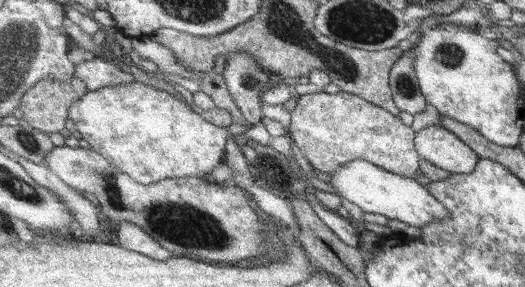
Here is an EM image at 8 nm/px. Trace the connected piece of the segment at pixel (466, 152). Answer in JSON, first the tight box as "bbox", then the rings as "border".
{"bbox":[415,124,481,175],"border":[[[438,124],[420,130],[415,145],[424,160],[451,175],[473,173],[481,161],[471,146]]]}

